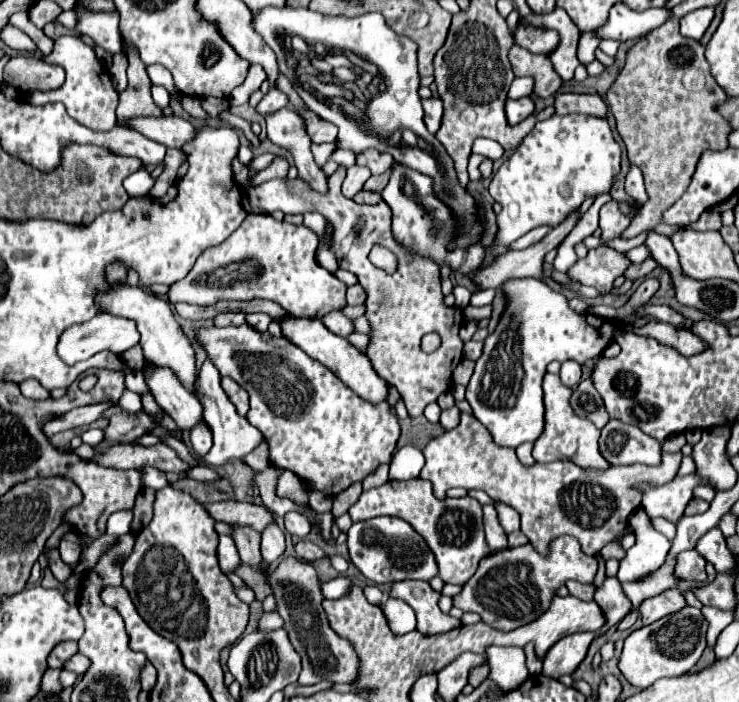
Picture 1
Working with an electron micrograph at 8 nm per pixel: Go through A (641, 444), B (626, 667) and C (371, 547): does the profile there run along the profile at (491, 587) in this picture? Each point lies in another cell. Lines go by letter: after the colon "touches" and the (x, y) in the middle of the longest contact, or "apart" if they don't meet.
A: apart
B: apart
C: apart

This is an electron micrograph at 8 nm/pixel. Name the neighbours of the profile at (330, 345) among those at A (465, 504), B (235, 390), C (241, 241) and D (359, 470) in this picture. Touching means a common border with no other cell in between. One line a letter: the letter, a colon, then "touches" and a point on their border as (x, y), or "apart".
A: apart
B: apart
C: touches (303, 316)
D: touches (331, 371)

